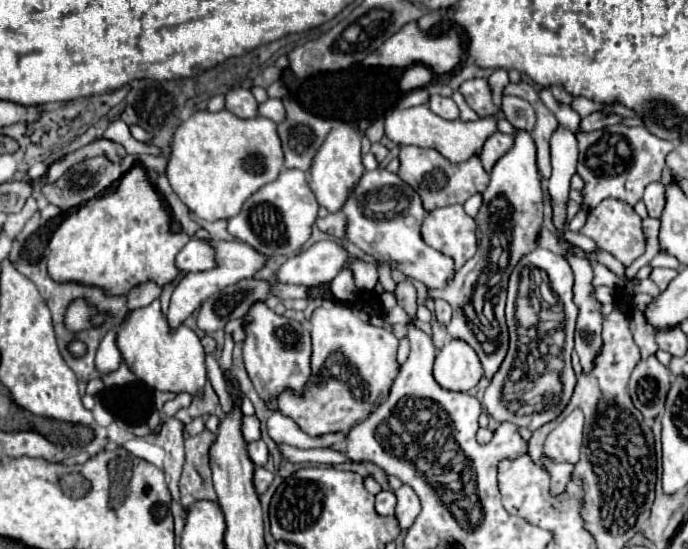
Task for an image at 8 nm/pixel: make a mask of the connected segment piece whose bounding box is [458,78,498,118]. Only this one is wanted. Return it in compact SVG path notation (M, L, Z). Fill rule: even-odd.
M466 80L460 84L460 94L464 96L464 100L468 102L468 106L478 114L478 116L490 116L494 112L498 112L498 108L492 104L492 94L488 90L488 82L486 80Z

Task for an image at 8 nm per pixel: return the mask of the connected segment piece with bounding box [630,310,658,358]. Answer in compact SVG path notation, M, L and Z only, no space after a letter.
M640 310L632 312L630 328L632 328L632 334L634 334L634 342L638 344L638 348L642 352L642 358L652 356L658 350L658 344L654 340L654 330L650 328L650 324L646 322L646 318Z

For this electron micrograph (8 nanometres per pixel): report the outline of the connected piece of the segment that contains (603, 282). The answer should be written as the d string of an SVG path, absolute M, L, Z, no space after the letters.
M594 264L592 270L594 270L592 286L610 286L610 288L616 288L616 290L624 286L624 282L622 282L616 274L612 274L606 266L602 266L602 264Z

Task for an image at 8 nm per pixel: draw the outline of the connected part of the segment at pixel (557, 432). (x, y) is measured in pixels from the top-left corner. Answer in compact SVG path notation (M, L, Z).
M574 410L548 434L544 442L545 455L554 461L561 459L576 464L580 458L582 426L584 426L582 410Z

